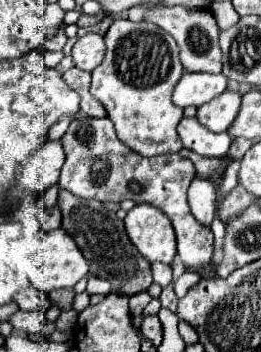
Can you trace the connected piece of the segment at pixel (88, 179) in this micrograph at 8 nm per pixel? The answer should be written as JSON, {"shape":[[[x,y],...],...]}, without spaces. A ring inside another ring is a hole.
{"shape":[[[77,117],[69,125],[61,141],[67,155],[59,177],[61,189],[67,189],[81,199],[117,203],[133,199],[135,203],[149,203],[153,207],[159,207],[173,223],[177,235],[177,253],[183,265],[197,271],[209,267],[213,255],[213,233],[193,217],[187,205],[187,189],[197,175],[189,159],[183,159],[177,153],[157,157],[141,157],[133,153],[117,139],[109,117]]]}

